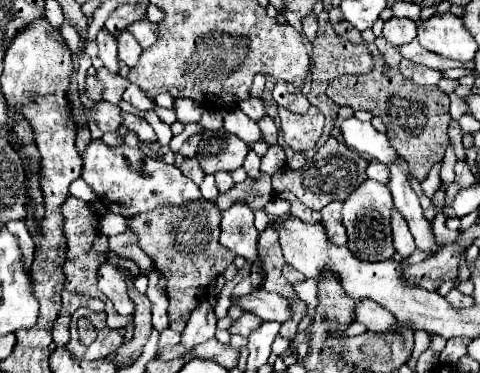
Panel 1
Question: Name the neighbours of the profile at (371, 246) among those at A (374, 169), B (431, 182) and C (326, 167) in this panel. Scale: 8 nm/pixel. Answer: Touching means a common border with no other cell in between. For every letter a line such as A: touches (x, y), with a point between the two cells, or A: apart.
A: touches (377, 181)
B: apart
C: touches (353, 190)

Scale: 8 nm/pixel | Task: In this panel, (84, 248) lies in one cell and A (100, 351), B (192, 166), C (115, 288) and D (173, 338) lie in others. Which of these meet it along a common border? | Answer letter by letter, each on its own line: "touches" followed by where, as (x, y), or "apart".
A: touches (105, 320)
B: apart
C: touches (102, 293)
D: apart

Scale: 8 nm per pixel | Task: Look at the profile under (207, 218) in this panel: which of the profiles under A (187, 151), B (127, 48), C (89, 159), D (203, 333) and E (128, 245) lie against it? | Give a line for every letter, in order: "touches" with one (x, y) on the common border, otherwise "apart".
A: apart
B: apart
C: touches (164, 207)
D: touches (196, 307)
E: touches (141, 246)

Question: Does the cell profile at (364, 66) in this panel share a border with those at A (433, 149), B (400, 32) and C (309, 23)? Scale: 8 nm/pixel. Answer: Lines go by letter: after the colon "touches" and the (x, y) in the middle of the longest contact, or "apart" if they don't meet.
A: touches (355, 74)
B: apart
C: touches (318, 27)

